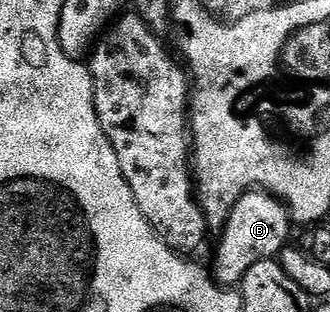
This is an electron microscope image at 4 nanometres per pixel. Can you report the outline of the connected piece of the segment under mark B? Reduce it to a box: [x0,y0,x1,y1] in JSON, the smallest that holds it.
[212,189,292,288]

